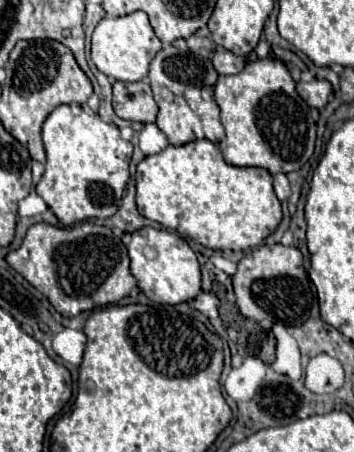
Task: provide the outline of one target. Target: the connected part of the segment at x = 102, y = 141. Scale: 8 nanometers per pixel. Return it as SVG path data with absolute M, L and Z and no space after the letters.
M59 105L43 123L43 143L47 151L45 173L35 187L63 225L85 219L107 219L115 215L123 189L129 181L129 161L133 145L121 139L115 123L87 115L79 105Z

